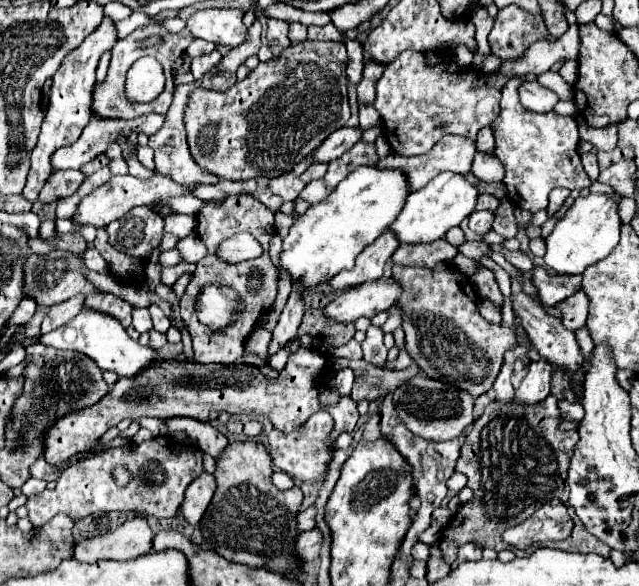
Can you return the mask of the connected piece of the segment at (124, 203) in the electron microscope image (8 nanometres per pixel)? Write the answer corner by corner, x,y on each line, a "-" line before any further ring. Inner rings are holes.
154,171
154,175
150,179
138,179
132,175
114,175
108,183
104,183
102,187
98,187
94,193
90,193
88,197
82,199
78,211
74,213
74,221
78,223
92,223
96,227
106,227
110,221
124,217
130,209
140,207
140,205
152,205
156,201
166,203
172,197
180,197
180,195
192,195
194,189
200,183
194,185
180,185
176,181
172,181
168,175

